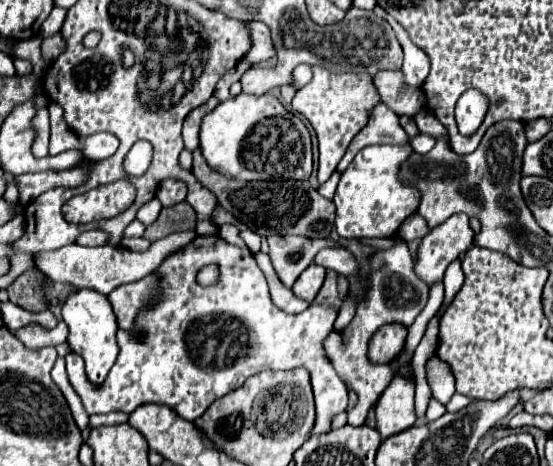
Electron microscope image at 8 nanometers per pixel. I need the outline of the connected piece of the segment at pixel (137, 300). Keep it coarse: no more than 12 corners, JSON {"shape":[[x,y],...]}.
{"shape":[[159,275],[117,287],[109,301],[117,325],[135,331],[135,317],[159,301]]}

